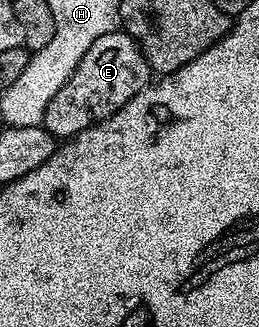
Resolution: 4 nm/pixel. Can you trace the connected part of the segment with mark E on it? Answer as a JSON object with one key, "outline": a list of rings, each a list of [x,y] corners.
{"outline":[[[117,29],[98,37],[90,49],[86,49],[86,57],[78,61],[70,81],[54,93],[54,101],[46,105],[43,126],[55,135],[57,140],[67,141],[73,135],[82,133],[88,127],[110,118],[130,97],[138,94],[148,86],[154,72],[148,66],[146,57],[137,43],[123,29]]]}

